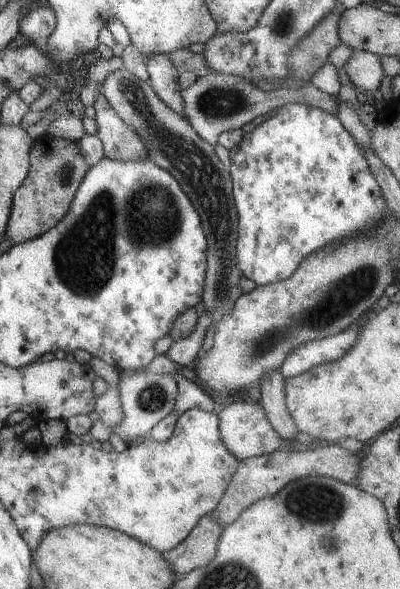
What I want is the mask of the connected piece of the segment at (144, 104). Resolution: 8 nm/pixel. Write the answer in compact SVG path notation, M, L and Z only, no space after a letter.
M121 67L103 78L99 91L114 109L117 117L120 117L137 134L144 145L146 158L168 171L177 180L201 218L201 227L207 245L206 272L200 301L201 311L209 313L210 324L207 326L199 355L210 347L214 324L230 312L234 301L242 293L238 286L242 275L234 262L238 219L232 196L230 171L219 161L213 146L201 139L183 116L169 109L157 94L152 92L147 81L137 78Z

